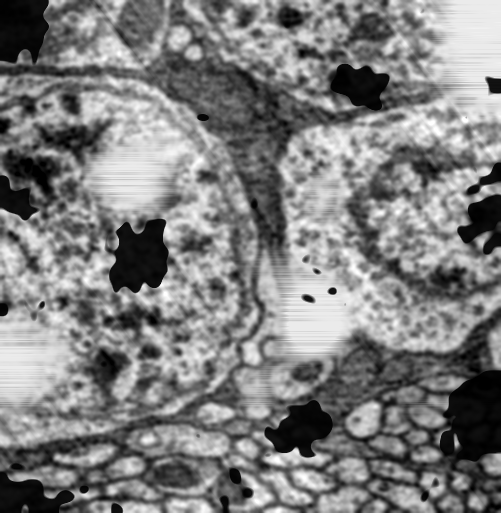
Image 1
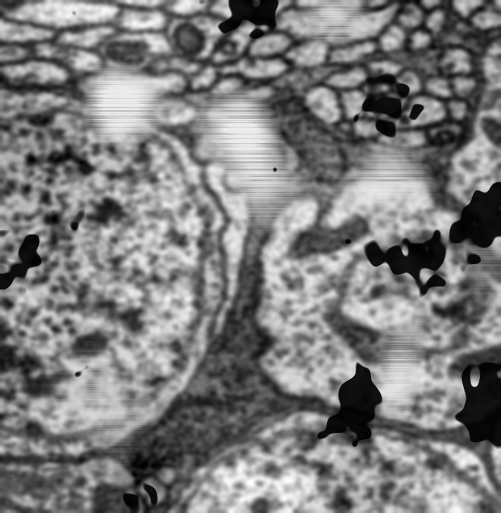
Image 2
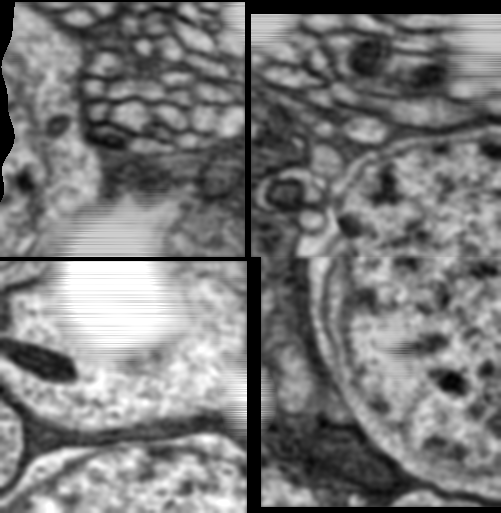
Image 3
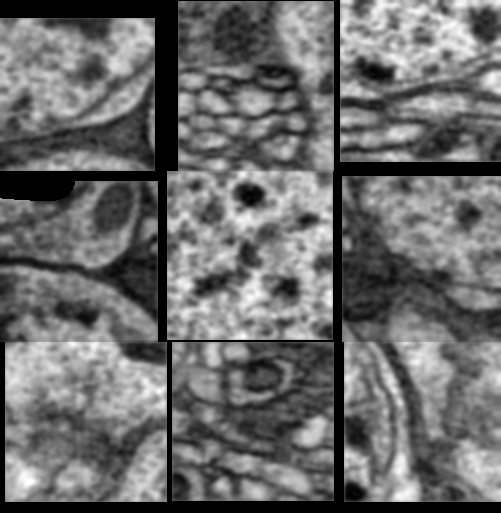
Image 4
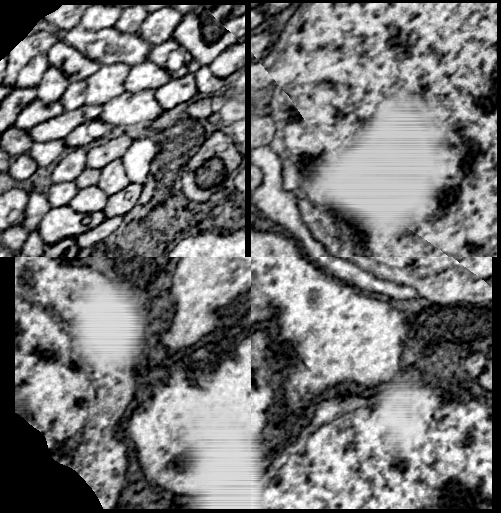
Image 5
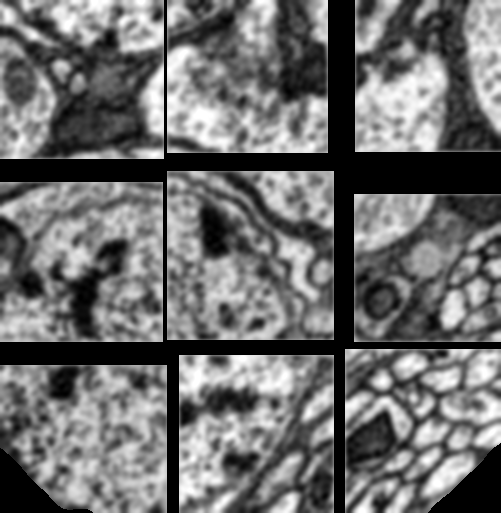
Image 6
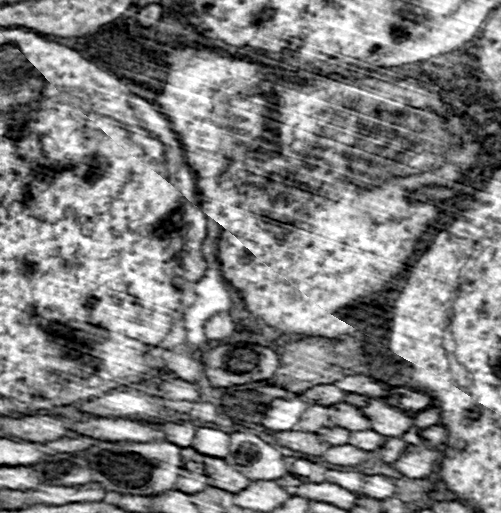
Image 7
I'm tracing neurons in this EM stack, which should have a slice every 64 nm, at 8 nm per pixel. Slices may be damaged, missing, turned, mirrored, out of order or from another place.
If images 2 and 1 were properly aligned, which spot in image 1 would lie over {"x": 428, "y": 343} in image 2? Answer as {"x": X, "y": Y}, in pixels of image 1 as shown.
{"x": 460, "y": 179}

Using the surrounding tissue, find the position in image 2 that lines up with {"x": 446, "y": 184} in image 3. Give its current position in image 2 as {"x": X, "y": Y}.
{"x": 84, "y": 157}

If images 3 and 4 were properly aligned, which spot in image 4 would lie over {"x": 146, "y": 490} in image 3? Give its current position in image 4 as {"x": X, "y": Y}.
{"x": 19, "y": 91}

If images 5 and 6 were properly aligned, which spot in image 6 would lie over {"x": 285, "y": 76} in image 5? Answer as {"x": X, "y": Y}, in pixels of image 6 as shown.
{"x": 291, "y": 371}

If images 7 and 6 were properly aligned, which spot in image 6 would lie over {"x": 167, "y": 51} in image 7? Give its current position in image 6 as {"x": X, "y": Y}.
{"x": 115, "y": 96}

